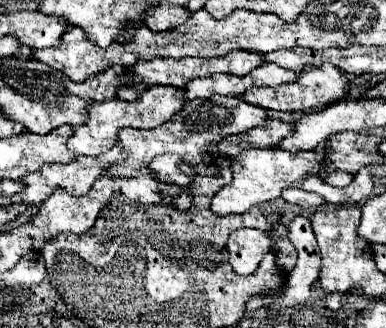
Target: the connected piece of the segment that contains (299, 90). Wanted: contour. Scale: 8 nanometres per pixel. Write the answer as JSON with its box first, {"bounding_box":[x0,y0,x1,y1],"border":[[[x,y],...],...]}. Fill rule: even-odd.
{"bounding_box":[239,64,349,114],"border":[[[323,64],[321,68],[305,68],[299,76],[299,82],[289,82],[281,84],[275,88],[255,88],[247,90],[247,94],[239,96],[245,102],[251,102],[253,106],[259,106],[263,110],[279,110],[279,112],[307,112],[313,114],[325,106],[335,104],[337,100],[343,100],[345,94],[349,92],[349,80],[347,76],[337,70],[331,64]]]}

